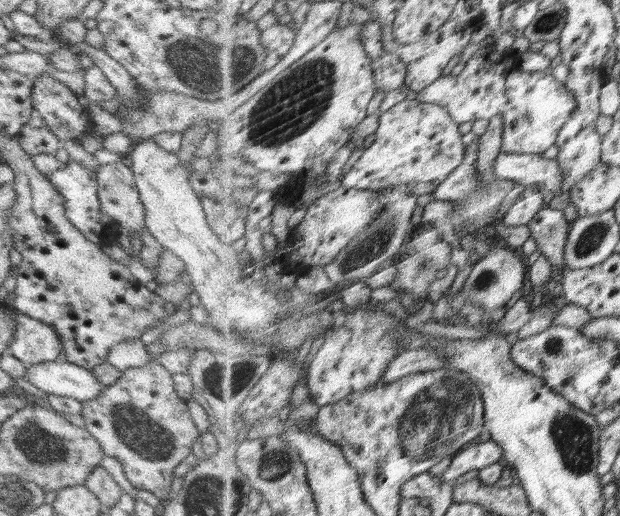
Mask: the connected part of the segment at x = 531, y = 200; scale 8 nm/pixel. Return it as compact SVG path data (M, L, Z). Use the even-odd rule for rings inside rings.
M528 187L518 198L517 202L506 213L502 219L508 227L528 225L538 217L548 204L544 203L544 194L540 189Z

